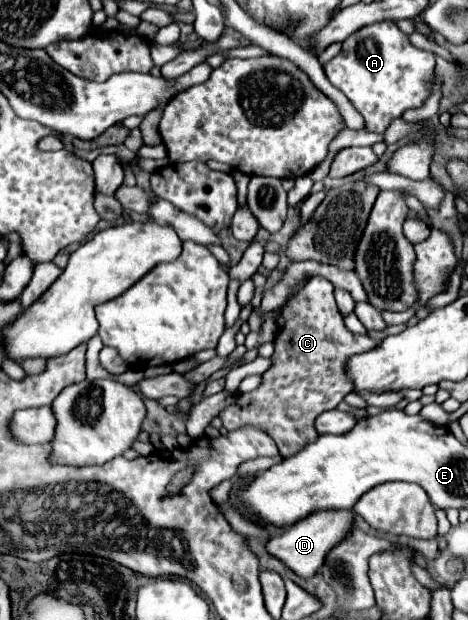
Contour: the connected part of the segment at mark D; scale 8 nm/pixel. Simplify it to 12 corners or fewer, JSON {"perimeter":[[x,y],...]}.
{"perimeter":[[320,510],[264,542],[312,578],[352,528],[350,510]]}

